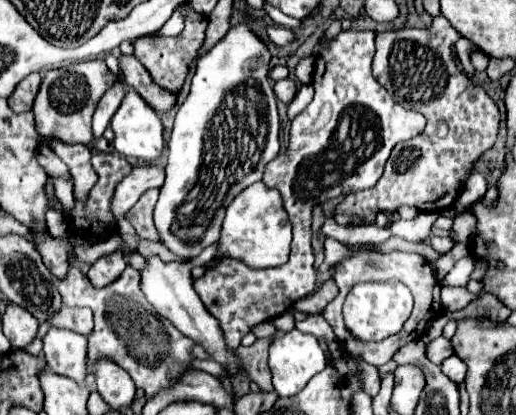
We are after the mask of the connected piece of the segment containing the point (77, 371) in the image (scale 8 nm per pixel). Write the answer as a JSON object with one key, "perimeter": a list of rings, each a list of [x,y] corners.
{"perimeter":[[[51,327],[43,339],[45,361],[51,371],[83,383],[87,375],[87,337]]]}

